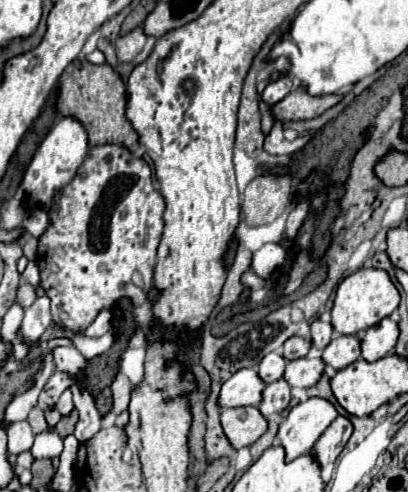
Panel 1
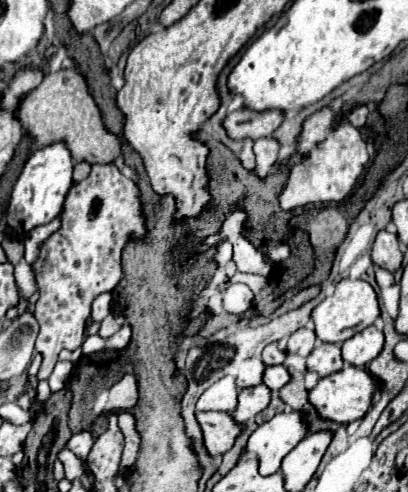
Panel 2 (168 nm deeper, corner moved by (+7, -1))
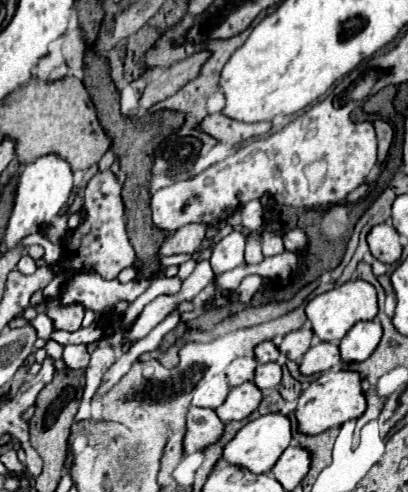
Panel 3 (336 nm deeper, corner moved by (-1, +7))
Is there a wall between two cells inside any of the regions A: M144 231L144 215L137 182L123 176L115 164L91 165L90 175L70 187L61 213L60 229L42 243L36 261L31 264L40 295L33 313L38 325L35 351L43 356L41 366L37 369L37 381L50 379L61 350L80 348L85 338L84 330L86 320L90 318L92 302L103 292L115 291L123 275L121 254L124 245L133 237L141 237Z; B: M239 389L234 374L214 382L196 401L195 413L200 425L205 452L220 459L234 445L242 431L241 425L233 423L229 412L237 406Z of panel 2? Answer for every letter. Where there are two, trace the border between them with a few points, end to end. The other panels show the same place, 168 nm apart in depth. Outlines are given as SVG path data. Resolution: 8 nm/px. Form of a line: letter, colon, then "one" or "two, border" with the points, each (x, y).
A: one
B: two, border (197, 411), (222, 410), (228, 413)

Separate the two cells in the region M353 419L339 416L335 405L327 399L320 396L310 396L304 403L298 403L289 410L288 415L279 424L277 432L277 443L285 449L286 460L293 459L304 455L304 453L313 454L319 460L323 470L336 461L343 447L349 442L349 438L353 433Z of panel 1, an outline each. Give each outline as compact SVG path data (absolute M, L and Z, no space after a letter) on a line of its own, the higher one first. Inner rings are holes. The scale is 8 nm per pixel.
M310 396L304 403L298 403L289 410L279 424L277 443L285 449L286 460L311 452L327 427L337 419L335 405L320 396Z
M338 416L323 432L323 435L310 452L319 460L323 470L327 468L327 465L336 461L343 451L343 447L349 442L353 430L354 425L351 417Z

